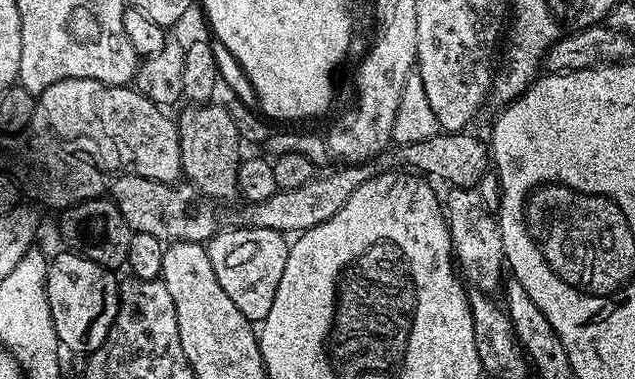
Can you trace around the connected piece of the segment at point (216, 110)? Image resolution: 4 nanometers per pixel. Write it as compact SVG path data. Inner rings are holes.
M217 101L208 103L195 103L185 105L181 111L181 116L176 116L177 132L179 133L179 149L181 150L181 174L186 180L198 187L208 199L220 201L220 199L237 199L237 174L239 165L243 158L243 142L236 129L235 122L232 121L228 109L222 107Z

